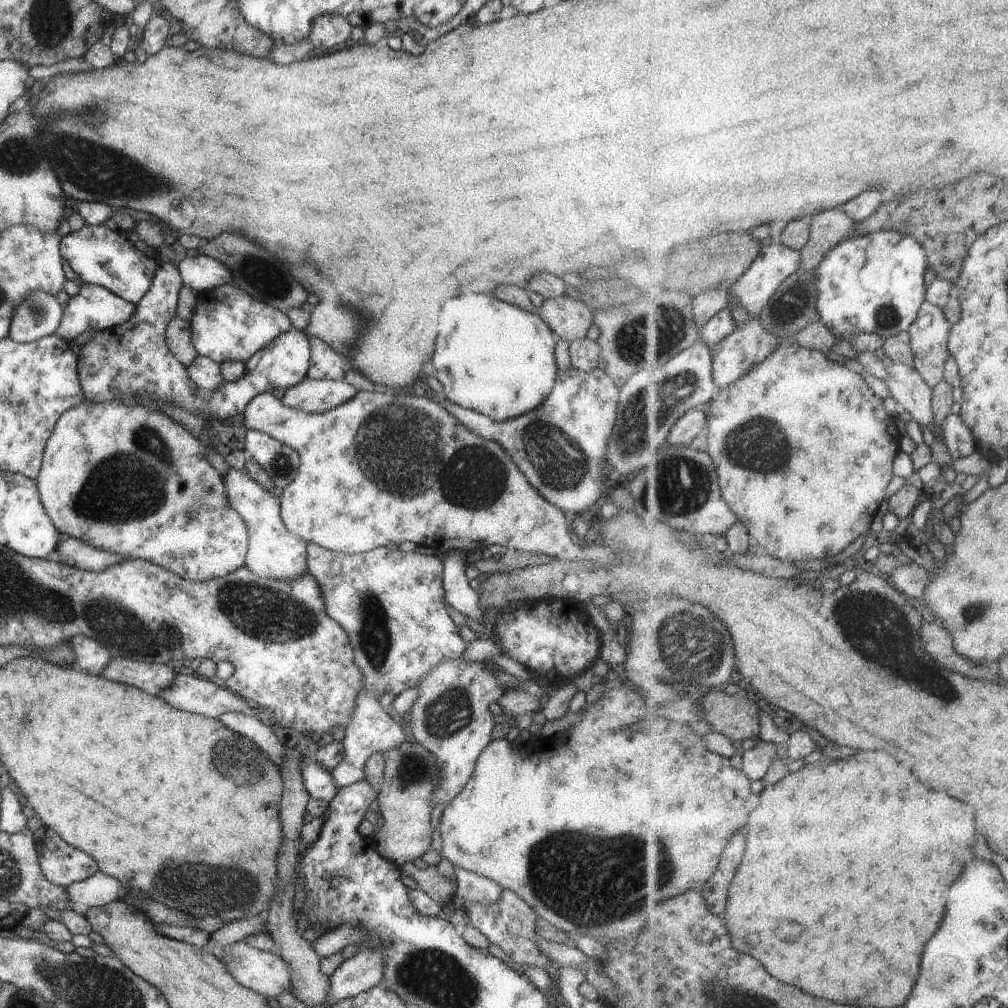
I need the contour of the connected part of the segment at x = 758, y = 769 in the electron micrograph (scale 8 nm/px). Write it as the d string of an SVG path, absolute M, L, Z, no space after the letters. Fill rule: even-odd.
M761 741L756 747L742 754L742 769L753 780L764 780L771 768L771 764L777 758L777 744Z

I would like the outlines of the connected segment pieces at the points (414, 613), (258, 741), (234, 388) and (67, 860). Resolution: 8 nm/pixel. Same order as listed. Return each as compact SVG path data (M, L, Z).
M308 543L306 546L306 570L313 575L321 589L326 613L346 632L354 663L363 675L362 687L356 694L351 722L343 728L342 744L345 749L342 761L329 770L338 788L363 779L363 765L373 752L384 753L408 738L408 734L402 732L399 724L392 721L388 712L378 703L378 695L398 695L405 688L416 687L422 676L441 661L456 659L467 646L461 641L459 628L451 621L443 605L442 561L443 558L438 555L406 553L399 548L393 552L385 547L349 554L324 549L315 543Z
M226 712L220 714L217 720L234 733L254 742L277 768L282 766L286 747L279 743L275 734L259 719L241 713Z
M162 260L161 264L154 270L151 286L149 290L134 305L131 316L112 327L94 332L89 339L76 349L76 371L84 398L94 403L105 401L115 401L117 404L125 406L139 405L150 411L161 411L160 403L174 404L177 408L185 410L191 414L199 415L203 420L217 419L223 420L233 415L242 413L245 405L256 394L271 393L273 388L285 390L296 385L305 378L306 370L309 366L310 344L308 338L297 329L291 327L285 332L272 338L263 348L254 352L245 362L245 372L241 377L233 382L223 381L216 389L205 390L198 387L186 373L184 367L174 354L168 349L164 339L164 330L167 323L175 316L178 301L178 290L182 287L182 280L178 268L172 266L171 261Z
M45 825L32 832L42 875L64 889L98 871L91 856L68 845L54 830Z

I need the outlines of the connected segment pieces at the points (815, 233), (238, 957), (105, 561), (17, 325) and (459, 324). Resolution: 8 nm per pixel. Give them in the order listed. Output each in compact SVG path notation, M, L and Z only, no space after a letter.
M831 209L809 219L810 237L800 251L800 270L813 272L826 252L843 241L855 228L855 221L842 210Z
M243 940L220 947L215 945L212 948L213 956L217 957L231 975L241 986L264 996L265 998L275 998L282 992L290 990L290 968L279 956L269 951L260 951L259 949L246 945Z
M71 537L57 541L56 547L45 558L86 571L102 571L123 560L118 554L93 548Z
M31 291L14 308L7 336L16 343L28 343L53 334L62 315L53 295Z
M461 294L459 298L451 298L443 304L443 310L439 308L439 332L437 332L437 338L435 338L435 350L433 350L433 356L429 360L427 366L422 368L422 376L427 378L429 376L436 378L443 388L441 391L443 398L450 403L461 407L462 409L469 409L479 414L487 416L494 421L504 421L532 408L535 408L538 404L541 404L542 400L550 393L553 381L555 380L558 368L556 367L554 346L556 337L552 330L545 324L544 320L538 314L524 311L511 304L505 304L505 302L499 302L497 298L491 298L487 294Z

